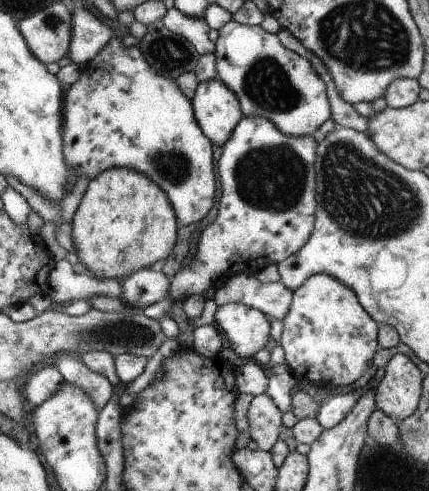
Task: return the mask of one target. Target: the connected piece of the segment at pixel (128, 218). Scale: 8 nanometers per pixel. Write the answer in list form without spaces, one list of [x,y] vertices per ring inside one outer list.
[[[116,167],[89,182],[87,190],[72,219],[72,243],[79,264],[89,275],[97,279],[118,279],[131,277],[139,271],[155,269],[163,265],[165,257],[173,251],[177,239],[177,216],[166,191],[153,183],[149,175],[133,169]]]

